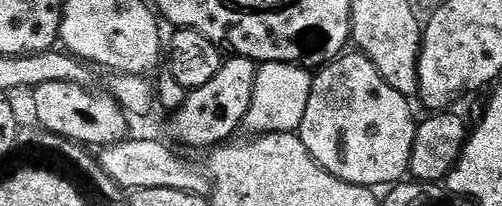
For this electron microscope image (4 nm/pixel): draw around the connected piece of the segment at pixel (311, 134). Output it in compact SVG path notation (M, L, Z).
M343 53L334 61L326 63L313 75L314 83L308 96L308 108L304 108L304 120L296 133L304 148L308 148L310 155L332 176L351 182L353 186L386 188L407 177L416 117L410 111L411 103L408 99L384 81L365 54L350 53Z

